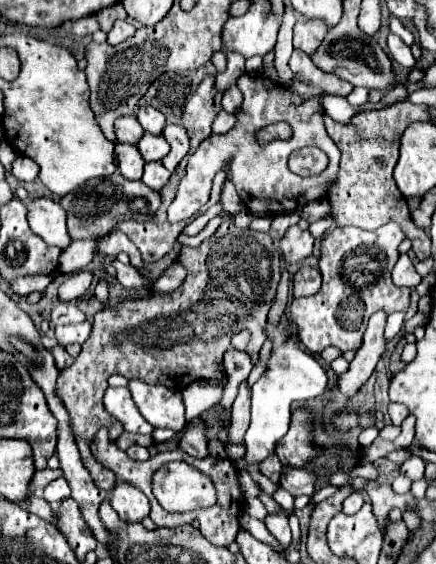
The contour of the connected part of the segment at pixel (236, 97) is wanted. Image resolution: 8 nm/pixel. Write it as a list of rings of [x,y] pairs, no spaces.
[[[232,85],[225,91],[225,97],[222,98],[222,108],[228,113],[235,114],[241,107],[243,95],[237,85]]]

